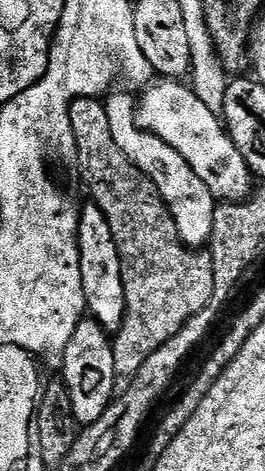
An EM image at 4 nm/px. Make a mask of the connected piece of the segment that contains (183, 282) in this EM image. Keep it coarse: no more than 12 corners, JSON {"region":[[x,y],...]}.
{"region":[[77,98],[77,170],[121,258],[133,371],[208,306],[213,262]]}

